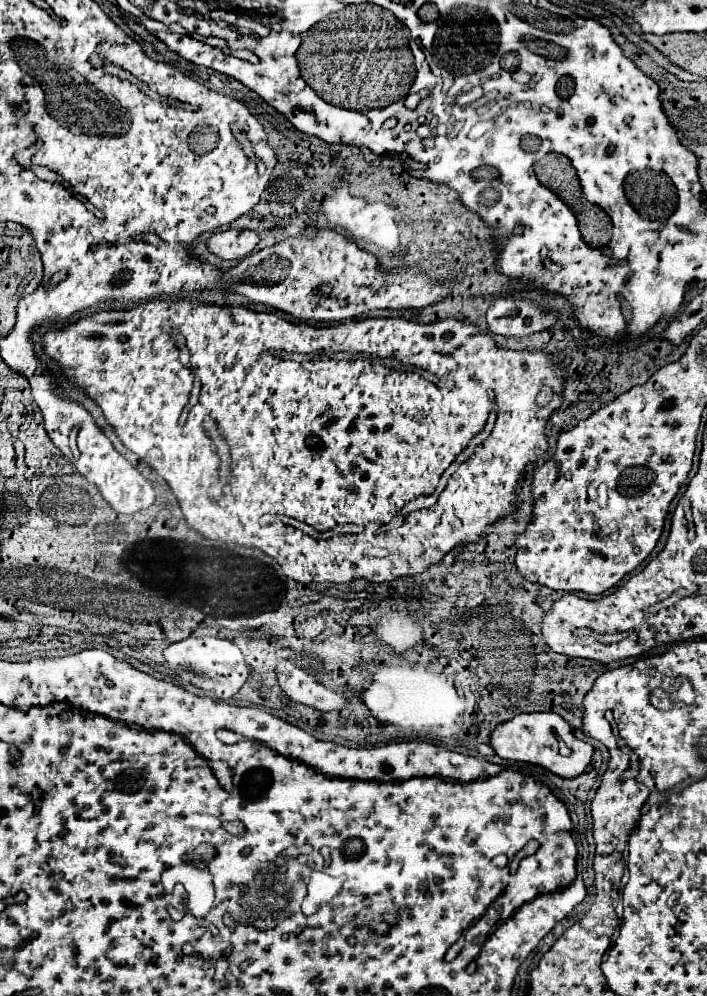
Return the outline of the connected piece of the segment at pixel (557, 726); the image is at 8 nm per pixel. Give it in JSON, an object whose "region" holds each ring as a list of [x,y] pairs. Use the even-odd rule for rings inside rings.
{"region":[[[523,713],[505,723],[499,723],[491,733],[489,745],[501,759],[535,763],[561,777],[581,775],[587,769],[587,765],[591,763],[591,755],[593,755],[593,745],[573,737],[567,721],[563,717],[559,717],[557,713]],[[559,741],[563,741],[571,749],[569,755],[559,753]]]}

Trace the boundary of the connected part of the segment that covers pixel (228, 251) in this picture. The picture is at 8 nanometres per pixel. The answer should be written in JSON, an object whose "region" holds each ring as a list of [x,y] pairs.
{"region":[[[227,229],[227,231],[221,231],[221,233],[215,233],[207,245],[209,249],[221,257],[221,259],[243,259],[247,257],[255,245],[259,243],[259,235],[255,231],[237,231],[237,229]]]}

